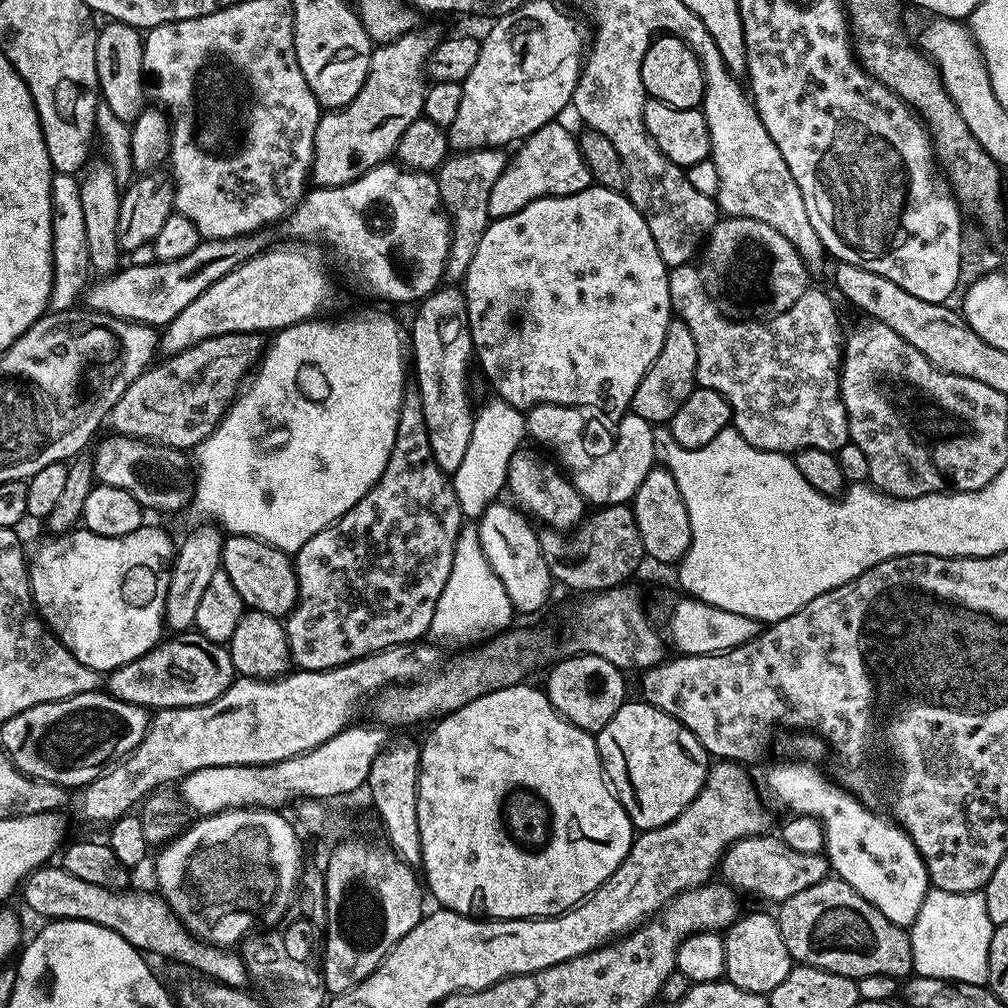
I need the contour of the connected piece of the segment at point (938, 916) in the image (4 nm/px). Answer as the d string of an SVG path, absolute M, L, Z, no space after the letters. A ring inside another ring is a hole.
M931 887L909 931L915 975L985 985L989 976L990 937L994 928L982 890L952 894Z

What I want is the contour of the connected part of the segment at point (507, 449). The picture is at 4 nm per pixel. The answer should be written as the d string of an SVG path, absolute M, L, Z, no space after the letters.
M500 397L490 398L484 409L475 413L470 430L470 446L466 446L462 466L458 466L458 470L450 476L460 513L466 518L483 516L485 509L497 501L499 496L496 495L505 491L510 458L526 440L525 413Z

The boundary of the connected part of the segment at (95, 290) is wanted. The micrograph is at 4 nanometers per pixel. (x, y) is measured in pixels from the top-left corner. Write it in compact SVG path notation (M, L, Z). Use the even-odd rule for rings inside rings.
M253 234L229 240L205 240L190 254L177 260L161 260L152 264L132 264L121 267L115 274L105 275L91 285L86 292L87 307L93 312L104 312L119 320L130 320L134 324L166 326L175 316L182 314L198 294L205 292L218 278L226 278L230 270L242 266L250 258L269 247L267 235Z

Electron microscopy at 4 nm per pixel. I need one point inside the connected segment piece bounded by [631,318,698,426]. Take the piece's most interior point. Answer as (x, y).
(671, 378)

